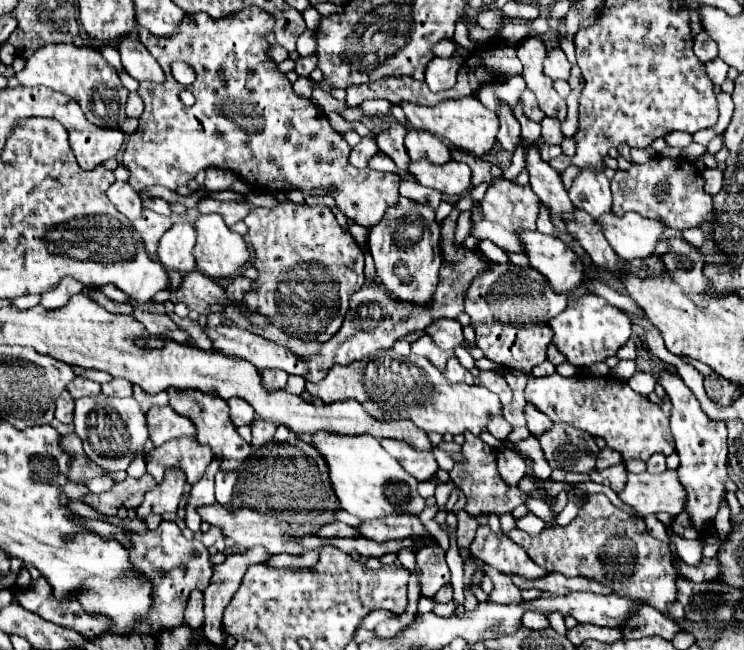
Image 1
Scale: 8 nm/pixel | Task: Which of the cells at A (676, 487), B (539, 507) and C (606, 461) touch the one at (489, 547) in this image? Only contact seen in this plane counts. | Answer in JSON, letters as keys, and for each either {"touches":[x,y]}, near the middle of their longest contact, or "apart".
{"A":"apart","B":"apart","C":"apart"}

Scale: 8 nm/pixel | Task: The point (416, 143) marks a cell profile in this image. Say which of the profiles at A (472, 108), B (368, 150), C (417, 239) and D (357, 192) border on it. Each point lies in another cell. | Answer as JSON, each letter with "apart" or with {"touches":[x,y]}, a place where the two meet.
{"A":{"touches":[433,134]},"B":"apart","C":"apart","D":"apart"}

